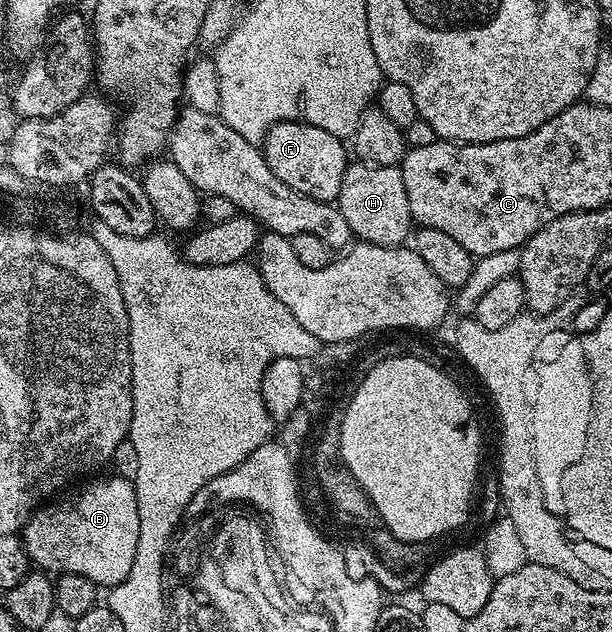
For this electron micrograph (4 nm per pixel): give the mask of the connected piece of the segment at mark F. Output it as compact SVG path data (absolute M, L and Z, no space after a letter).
M278 120L261 141L261 151L269 170L297 194L328 202L338 201L343 175L349 163L349 148L340 137L321 130L321 126L304 124L297 120Z

